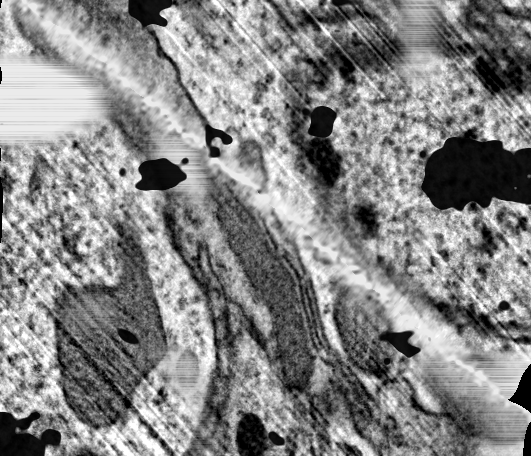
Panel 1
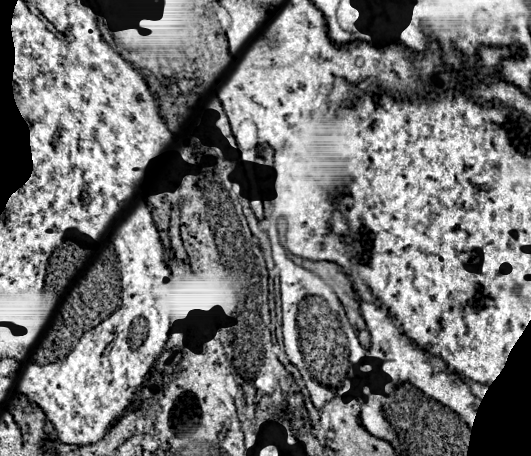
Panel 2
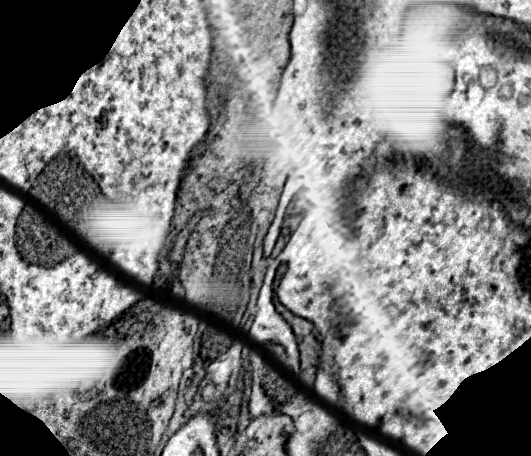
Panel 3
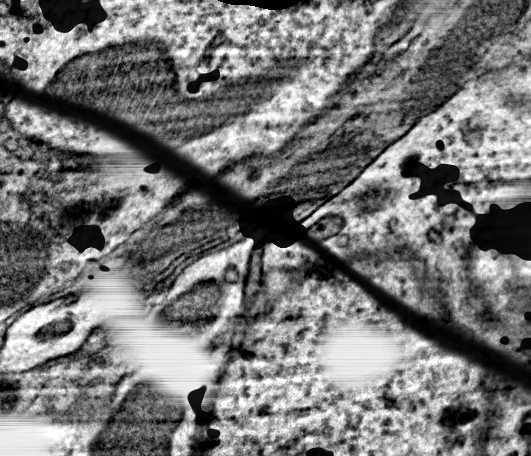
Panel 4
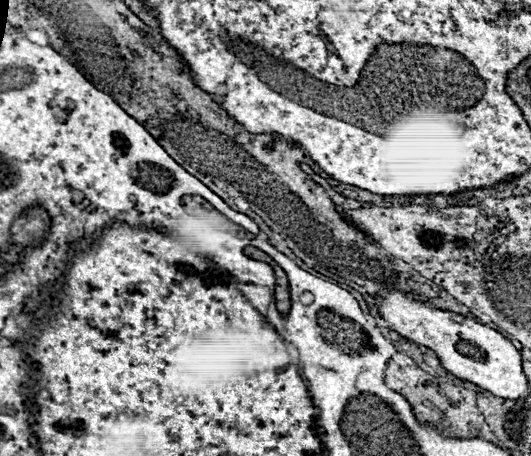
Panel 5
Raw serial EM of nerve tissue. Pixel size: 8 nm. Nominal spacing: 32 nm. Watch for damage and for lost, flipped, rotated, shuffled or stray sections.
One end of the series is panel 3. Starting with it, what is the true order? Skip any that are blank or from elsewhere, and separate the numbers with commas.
3, 2, 1, 4, 5

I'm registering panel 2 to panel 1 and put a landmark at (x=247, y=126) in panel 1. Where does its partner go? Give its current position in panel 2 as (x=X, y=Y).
(x=266, y=124)

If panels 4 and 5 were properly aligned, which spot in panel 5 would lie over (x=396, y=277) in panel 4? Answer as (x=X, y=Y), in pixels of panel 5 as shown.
(x=123, y=249)

